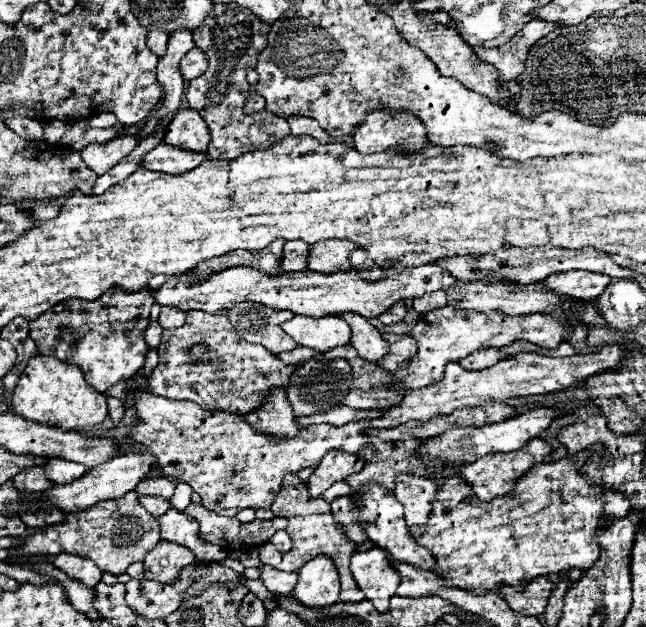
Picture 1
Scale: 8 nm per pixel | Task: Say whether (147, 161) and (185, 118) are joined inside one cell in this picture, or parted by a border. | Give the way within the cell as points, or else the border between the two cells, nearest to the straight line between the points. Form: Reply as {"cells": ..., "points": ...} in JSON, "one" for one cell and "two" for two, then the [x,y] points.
{"cells":"two","points":[[163,142],[165,144],[171,145],[173,148],[183,149],[189,152],[207,154]]}

